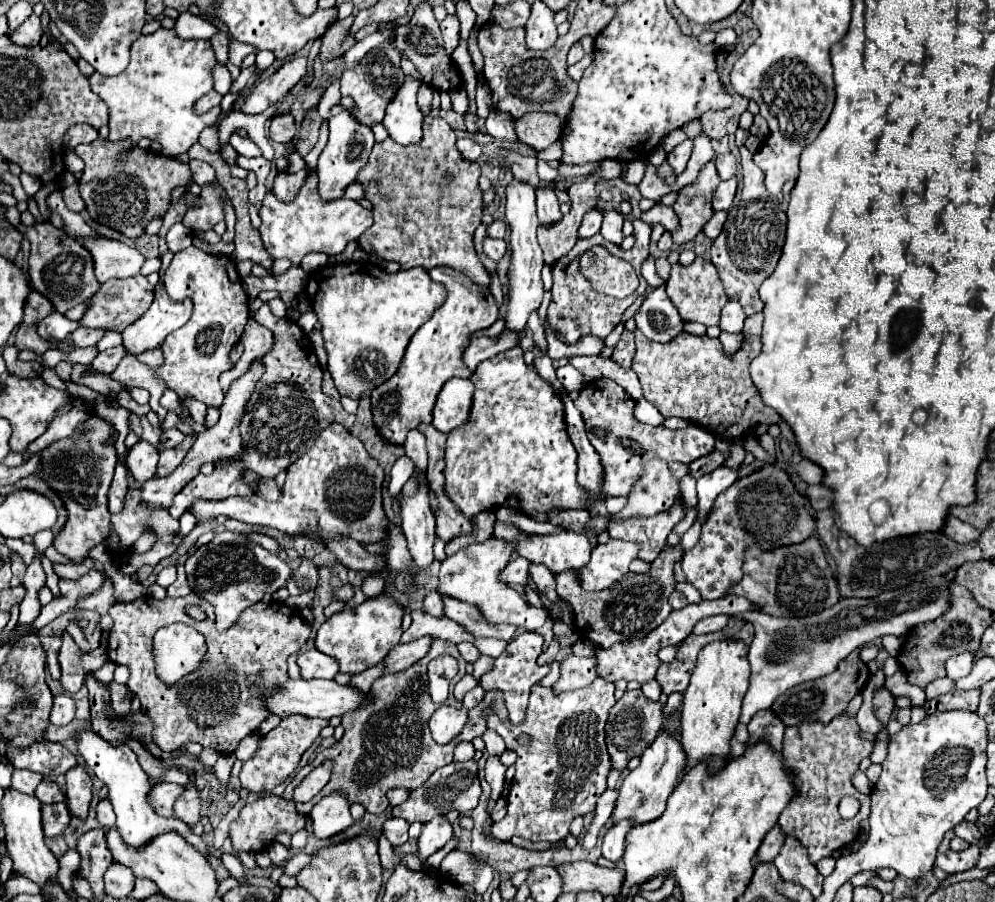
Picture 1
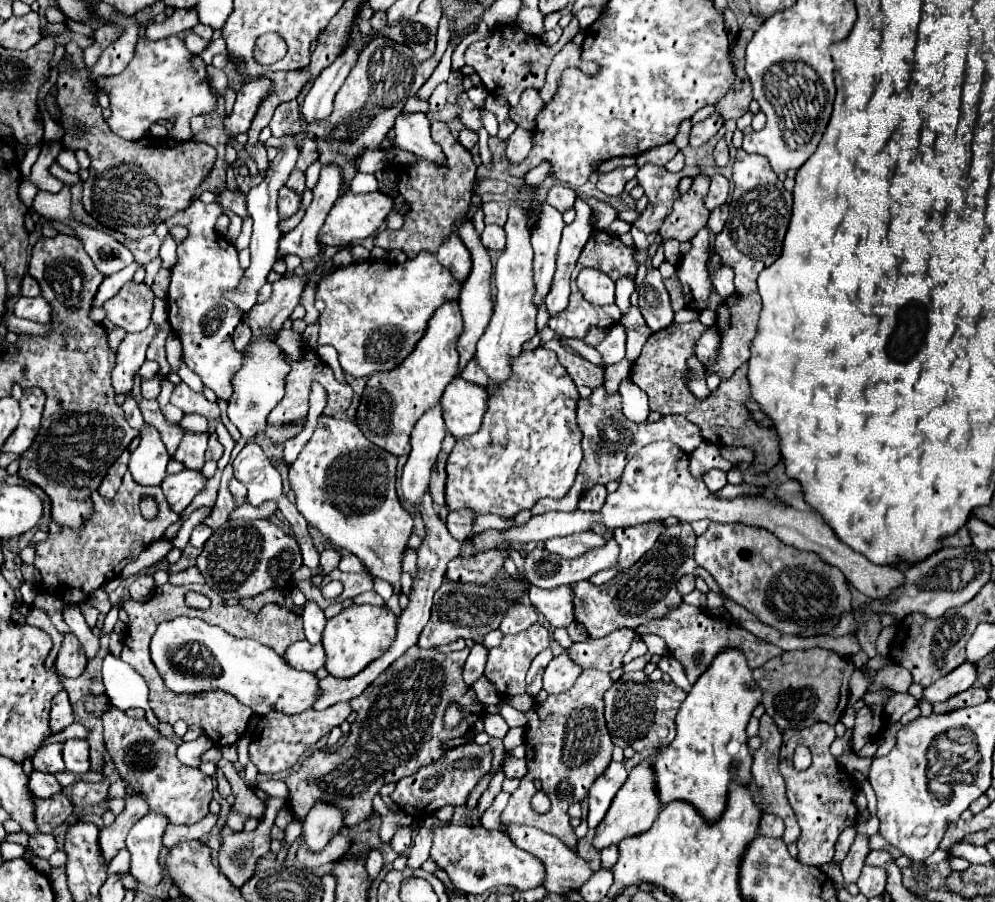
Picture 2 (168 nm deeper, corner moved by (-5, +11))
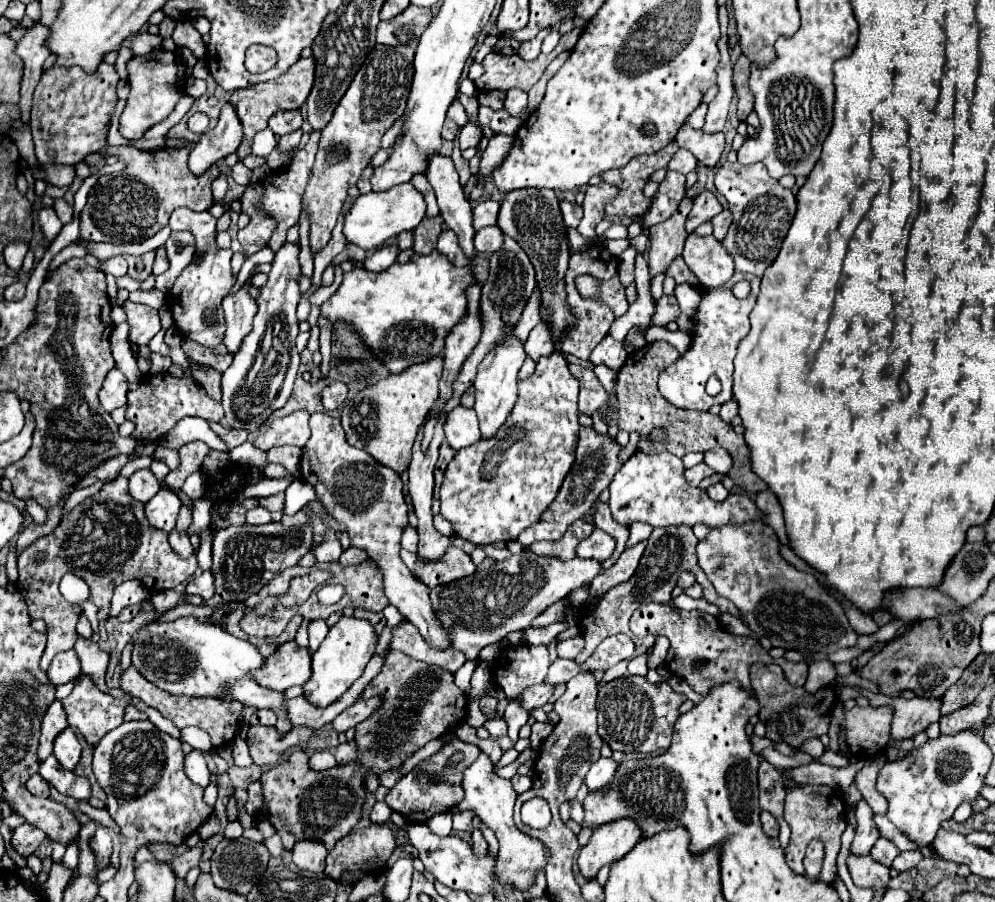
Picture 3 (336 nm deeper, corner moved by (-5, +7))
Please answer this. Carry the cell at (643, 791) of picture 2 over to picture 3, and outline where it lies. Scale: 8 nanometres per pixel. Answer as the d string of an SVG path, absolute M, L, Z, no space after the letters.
M620 818L598 826L590 842L578 854L578 868L586 878L594 878L604 864L612 864L628 854L642 840L640 826L632 818Z

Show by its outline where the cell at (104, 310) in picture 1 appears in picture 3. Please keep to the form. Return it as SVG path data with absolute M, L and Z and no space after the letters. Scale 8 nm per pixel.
M126 300L122 304L122 310L126 312L126 324L128 324L128 340L138 346L146 346L154 334L160 332L160 318L158 310L148 308L144 304L134 304Z

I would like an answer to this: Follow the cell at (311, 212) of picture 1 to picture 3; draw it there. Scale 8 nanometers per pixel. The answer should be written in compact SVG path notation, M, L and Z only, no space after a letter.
M400 184L386 192L370 192L358 196L352 202L350 210L344 214L344 236L348 238L348 242L364 250L374 250L388 238L398 236L404 230L414 230L424 218L424 214L426 214L424 196L412 184Z

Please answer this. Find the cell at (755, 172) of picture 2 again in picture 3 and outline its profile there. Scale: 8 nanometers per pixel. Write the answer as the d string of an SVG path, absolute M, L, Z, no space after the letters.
M724 162L714 182L716 182L716 188L728 200L730 212L734 216L734 222L726 238L722 240L722 246L728 250L728 254L732 254L736 270L762 276L764 270L776 260L782 240L794 220L796 196L792 194L792 190L782 188L778 180L770 178L768 170L764 170L764 164L760 162L750 166L744 166L740 162L734 162L734 164Z

